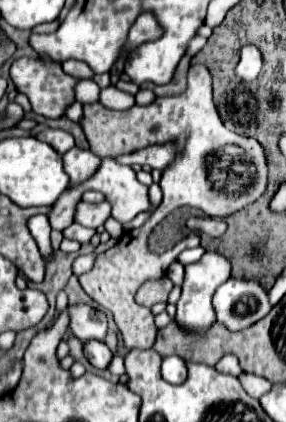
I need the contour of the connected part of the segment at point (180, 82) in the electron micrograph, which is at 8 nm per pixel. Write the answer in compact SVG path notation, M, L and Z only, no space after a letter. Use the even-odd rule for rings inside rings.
M184 56L176 68L176 74L172 76L172 80L168 84L144 84L142 88L150 88L156 96L174 96L174 94L180 94L184 88L186 88L186 74L188 74L188 68L190 68L190 58L192 56Z

